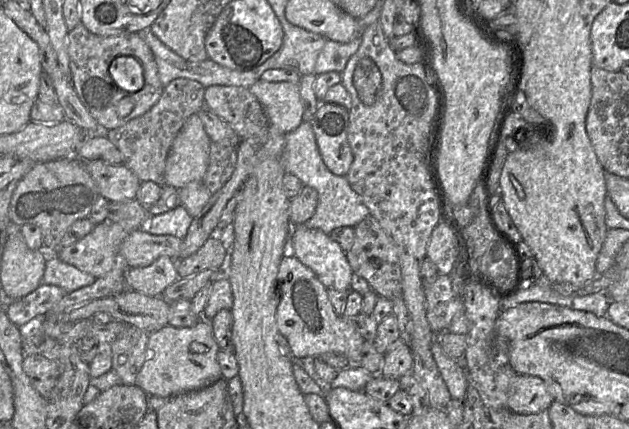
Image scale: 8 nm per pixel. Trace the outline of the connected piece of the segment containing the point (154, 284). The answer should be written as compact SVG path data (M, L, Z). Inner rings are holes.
M166 255L159 257L146 267L125 269L128 287L153 297L163 296L166 287L177 279L177 260Z

